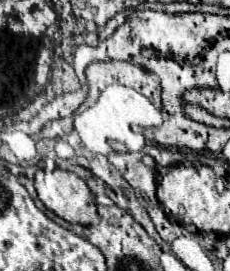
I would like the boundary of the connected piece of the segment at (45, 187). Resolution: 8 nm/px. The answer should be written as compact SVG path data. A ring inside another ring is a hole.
M58 167L54 171L38 169L34 187L38 199L46 205L46 209L56 213L64 221L78 225L92 225L100 221L94 195L76 173L62 171Z

